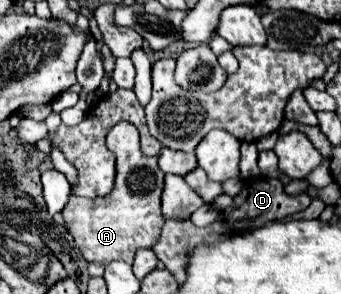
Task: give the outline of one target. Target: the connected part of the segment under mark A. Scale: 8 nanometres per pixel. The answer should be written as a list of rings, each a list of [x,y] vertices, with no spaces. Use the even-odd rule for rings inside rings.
[[[119,122],[107,134],[107,148],[117,156],[117,178],[115,188],[109,196],[81,198],[71,196],[63,210],[63,218],[71,230],[75,246],[81,250],[87,262],[109,264],[113,260],[123,260],[133,264],[133,256],[139,248],[153,248],[159,240],[165,218],[161,214],[161,192],[163,178],[157,164],[157,156],[145,156],[139,146],[139,132],[133,124]]]

